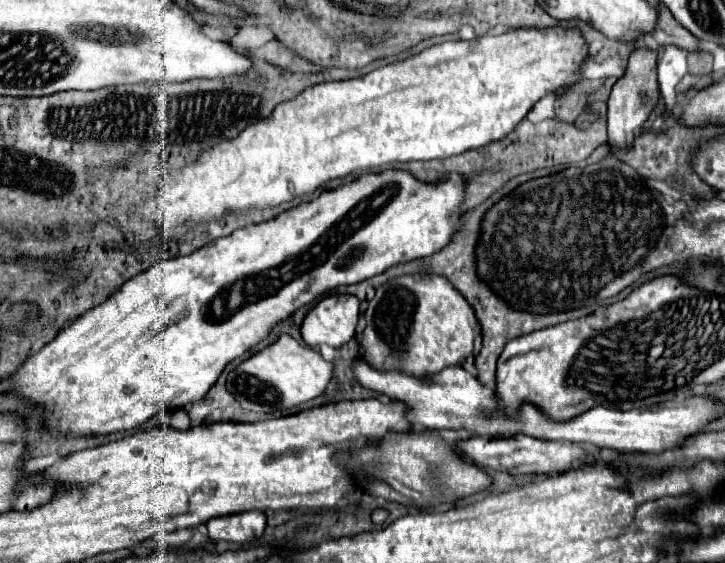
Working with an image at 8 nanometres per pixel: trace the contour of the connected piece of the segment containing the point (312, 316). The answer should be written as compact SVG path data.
M334 294L322 298L302 320L300 332L308 346L328 344L344 346L356 330L360 300L352 294Z

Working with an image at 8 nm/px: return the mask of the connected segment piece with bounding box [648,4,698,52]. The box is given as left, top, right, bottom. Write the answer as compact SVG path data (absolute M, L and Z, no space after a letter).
M660 4L660 16L658 16L656 28L648 36L654 38L660 46L676 44L676 46L690 50L690 52L698 50L696 36L692 36L692 32L688 32L684 26L680 26L676 22L676 18L672 16L672 12L668 12L668 8L664 8L664 4Z

